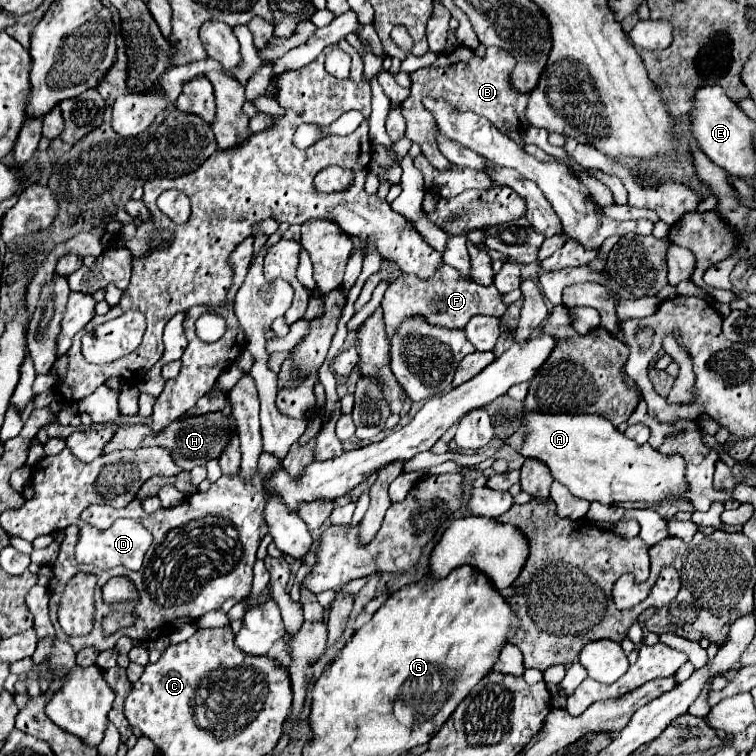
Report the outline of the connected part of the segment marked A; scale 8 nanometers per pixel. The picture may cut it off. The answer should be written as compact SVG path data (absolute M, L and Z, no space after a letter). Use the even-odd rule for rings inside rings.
M523 411L517 415L517 419L525 427L523 445L517 453L525 459L537 459L545 463L553 479L563 483L575 497L605 505L621 501L685 499L687 483L683 457L661 455L649 443L637 447L635 441L619 433L605 417Z

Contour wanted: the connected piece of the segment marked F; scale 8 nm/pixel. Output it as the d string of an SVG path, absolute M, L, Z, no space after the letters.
M445 263L439 265L439 269L435 271L435 277L429 277L427 281L415 275L399 275L385 291L381 307L385 311L387 339L395 335L395 331L407 317L423 315L423 319L431 321L431 325L439 325L447 329L465 329L467 321L475 315L483 313L483 315L501 317L507 309L501 303L501 293L495 289L495 285L489 285L489 287L477 285L469 277L459 277L457 269L451 269L451 265L445 265Z

